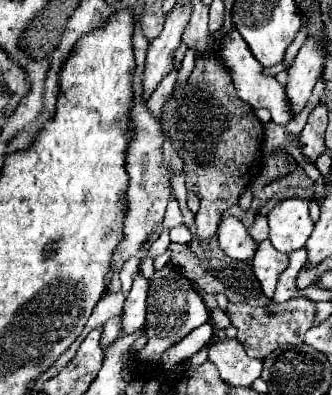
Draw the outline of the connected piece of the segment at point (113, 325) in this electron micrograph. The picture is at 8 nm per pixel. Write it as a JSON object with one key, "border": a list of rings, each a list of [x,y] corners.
{"border":[[[117,316],[117,318],[111,318],[111,320],[105,324],[105,332],[103,332],[103,336],[105,336],[105,338],[103,338],[103,350],[107,350],[119,334],[121,334],[121,324],[119,324],[119,316]]]}

